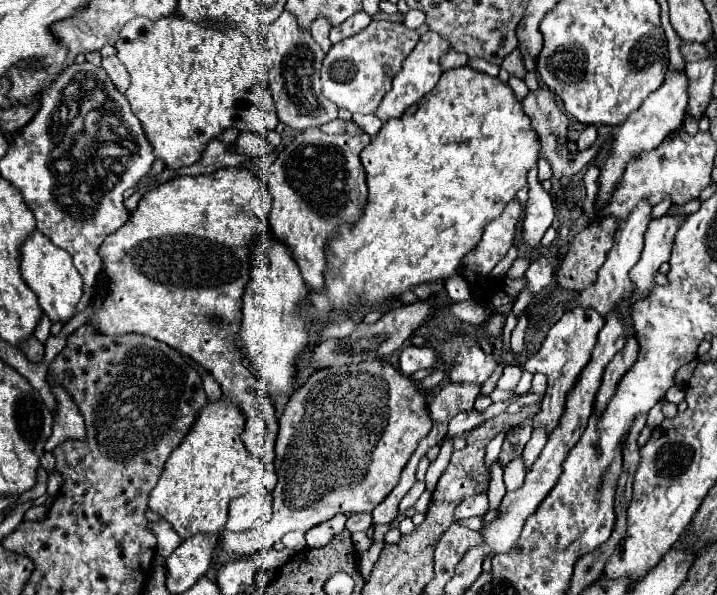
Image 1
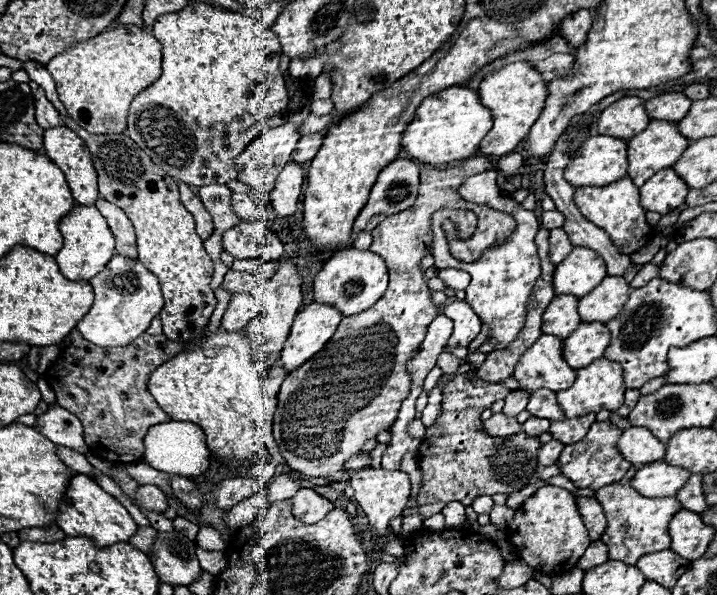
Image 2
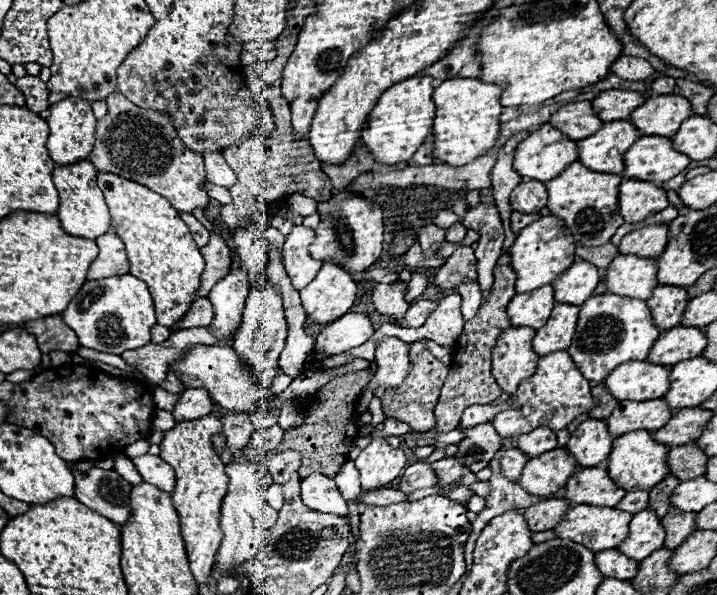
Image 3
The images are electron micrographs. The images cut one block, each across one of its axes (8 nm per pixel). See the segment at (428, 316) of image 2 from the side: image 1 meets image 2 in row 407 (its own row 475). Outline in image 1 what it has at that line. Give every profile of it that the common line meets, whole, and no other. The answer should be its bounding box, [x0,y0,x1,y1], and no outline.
[222,358,432,556]

